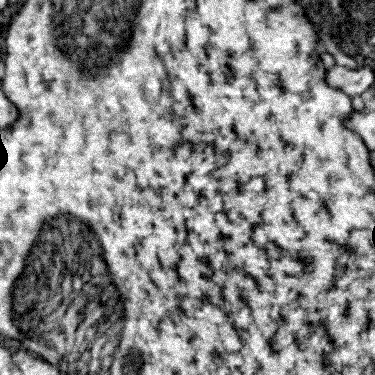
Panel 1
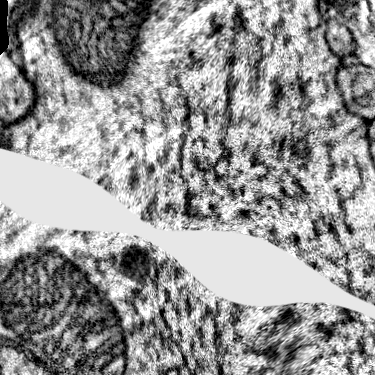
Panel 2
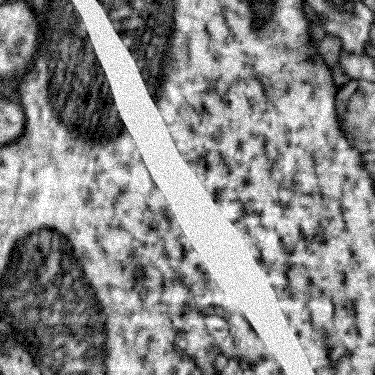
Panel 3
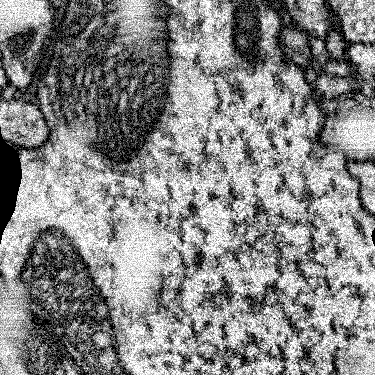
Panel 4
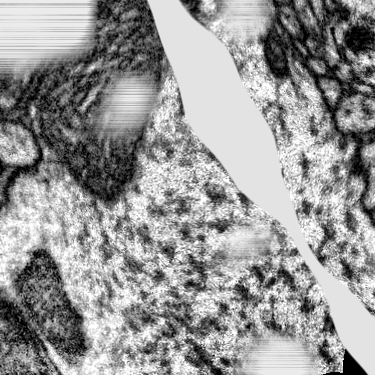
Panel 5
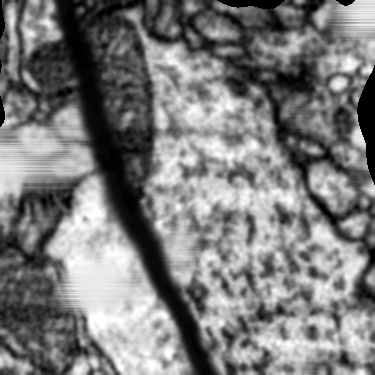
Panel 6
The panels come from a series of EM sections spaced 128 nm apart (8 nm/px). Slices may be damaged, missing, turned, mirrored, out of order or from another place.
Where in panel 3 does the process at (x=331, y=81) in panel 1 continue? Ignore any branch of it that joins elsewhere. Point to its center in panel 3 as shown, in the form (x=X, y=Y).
(x=330, y=47)

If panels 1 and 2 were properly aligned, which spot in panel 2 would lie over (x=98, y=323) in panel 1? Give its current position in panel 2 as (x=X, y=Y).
(x=98, y=345)

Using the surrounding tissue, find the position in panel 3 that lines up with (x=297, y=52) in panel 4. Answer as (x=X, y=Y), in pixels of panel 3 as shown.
(x=312, y=42)

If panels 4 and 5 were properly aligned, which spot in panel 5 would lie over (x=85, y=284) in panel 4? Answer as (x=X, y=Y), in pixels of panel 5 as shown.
(x=65, y=296)

